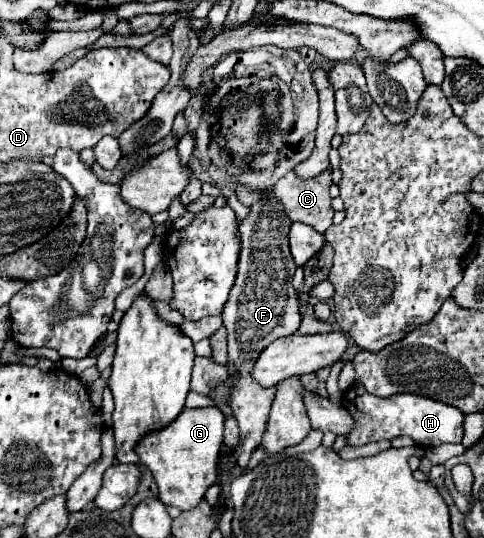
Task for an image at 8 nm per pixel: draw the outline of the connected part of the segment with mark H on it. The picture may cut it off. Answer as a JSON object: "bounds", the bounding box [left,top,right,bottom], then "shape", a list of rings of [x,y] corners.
{"bounds":[344,383,464,447],"shape":[[[354,383],[344,393],[344,407],[356,419],[356,429],[346,437],[348,445],[366,445],[370,441],[394,439],[400,435],[412,437],[420,447],[438,447],[442,443],[460,443],[462,441],[462,421],[464,413],[446,403],[420,397],[420,395],[392,395],[388,399],[370,395],[362,385]]]}

